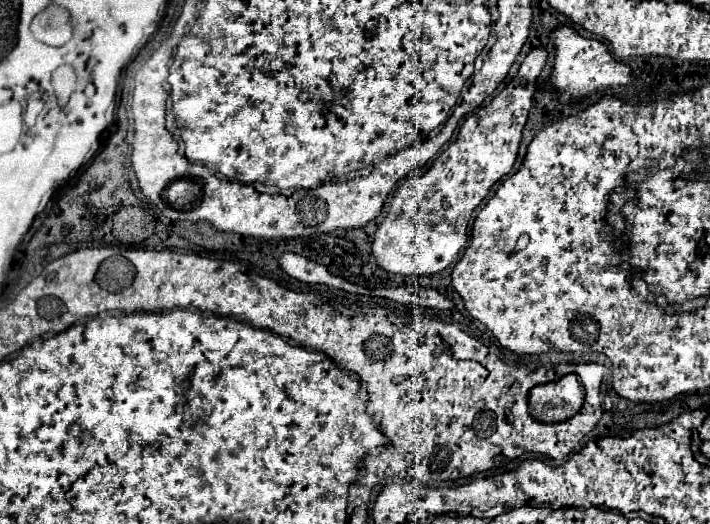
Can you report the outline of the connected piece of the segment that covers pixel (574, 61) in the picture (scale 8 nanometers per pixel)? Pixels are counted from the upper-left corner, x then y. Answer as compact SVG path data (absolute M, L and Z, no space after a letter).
M562 26L552 32L552 40L556 44L556 60L554 60L554 72L552 72L552 82L556 86L556 92L560 100L568 102L574 98L584 98L598 88L628 88L632 78L632 72L626 64L616 62L612 54L606 50L606 46L598 40L588 40L578 36L572 28Z

